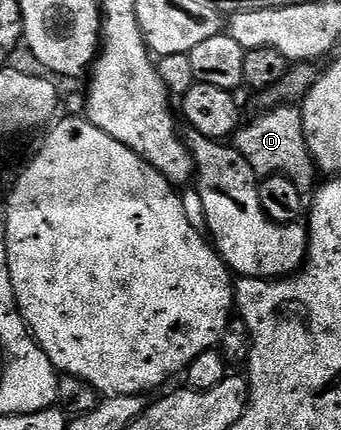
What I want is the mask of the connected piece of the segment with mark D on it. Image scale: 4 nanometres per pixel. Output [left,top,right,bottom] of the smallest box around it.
[232,106,316,194]

